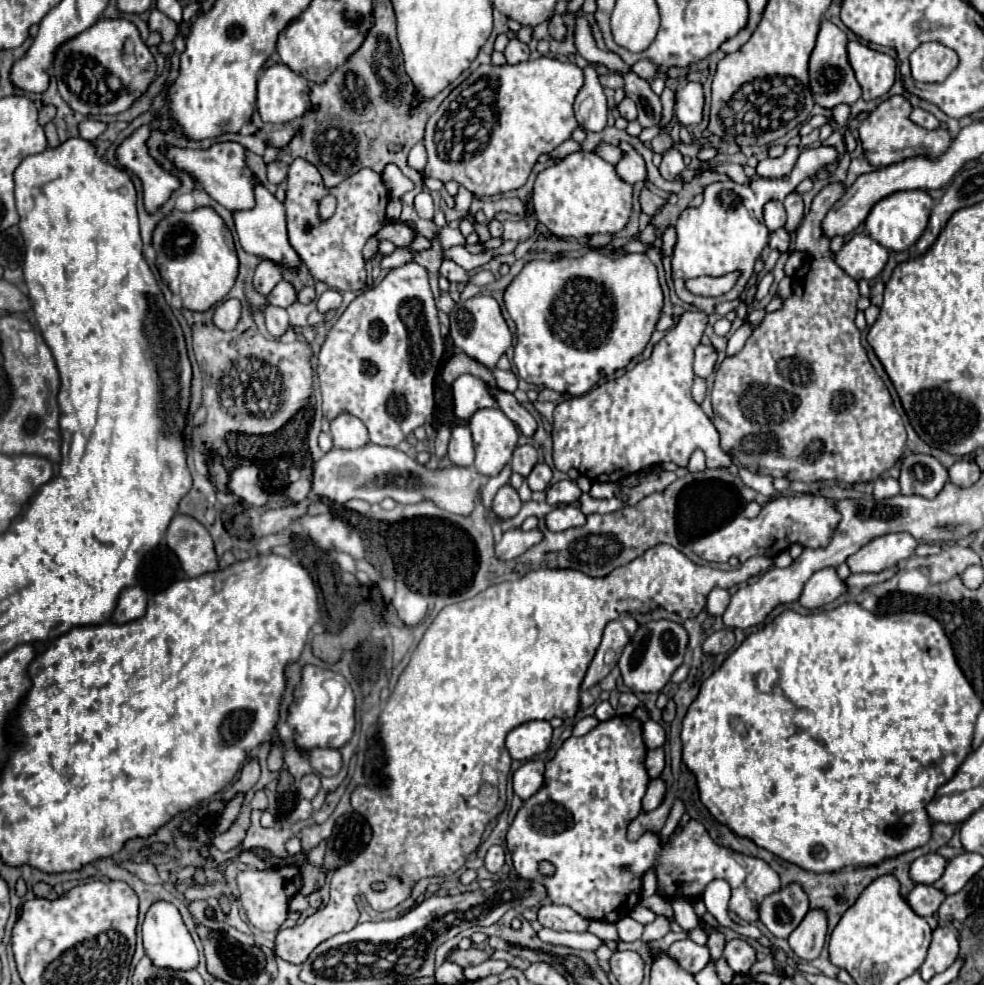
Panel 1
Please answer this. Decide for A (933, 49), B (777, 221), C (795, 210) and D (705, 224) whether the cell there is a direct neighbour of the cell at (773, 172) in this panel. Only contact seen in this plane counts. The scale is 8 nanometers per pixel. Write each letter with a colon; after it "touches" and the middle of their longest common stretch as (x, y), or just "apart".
A: apart
B: apart
C: apart
D: touches (775, 178)

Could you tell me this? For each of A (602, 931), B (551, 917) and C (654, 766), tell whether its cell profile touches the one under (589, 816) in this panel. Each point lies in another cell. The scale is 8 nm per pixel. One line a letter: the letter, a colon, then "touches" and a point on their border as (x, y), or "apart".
A: touches (604, 920)
B: touches (573, 909)
C: touches (645, 767)

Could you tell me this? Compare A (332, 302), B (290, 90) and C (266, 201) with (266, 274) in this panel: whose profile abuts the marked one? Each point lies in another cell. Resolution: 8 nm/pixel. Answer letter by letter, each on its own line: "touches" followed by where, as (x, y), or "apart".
A: apart
B: apart
C: touches (274, 262)

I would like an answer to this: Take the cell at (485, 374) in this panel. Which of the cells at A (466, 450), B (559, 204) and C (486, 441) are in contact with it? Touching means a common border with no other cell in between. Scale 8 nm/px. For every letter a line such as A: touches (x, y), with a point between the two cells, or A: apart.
A: apart
B: apart
C: apart

